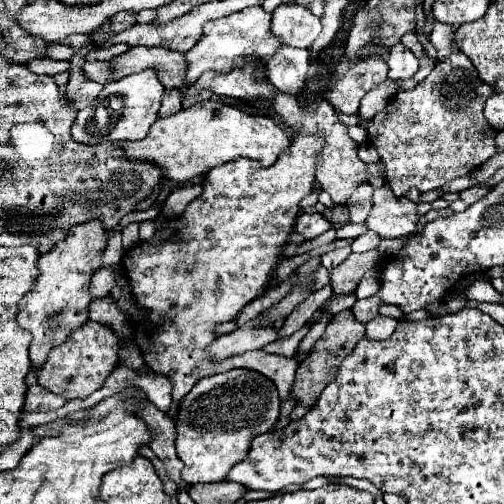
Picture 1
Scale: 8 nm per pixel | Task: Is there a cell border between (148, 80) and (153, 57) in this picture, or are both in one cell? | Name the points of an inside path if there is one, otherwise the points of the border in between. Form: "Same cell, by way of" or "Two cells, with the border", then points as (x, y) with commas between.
Two cells, with the border (115, 80), (122, 79), (124, 76), (128, 76), (128, 74), (154, 69), (158, 71), (160, 82), (164, 85), (165, 91)

